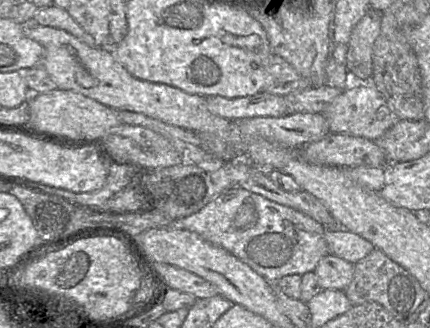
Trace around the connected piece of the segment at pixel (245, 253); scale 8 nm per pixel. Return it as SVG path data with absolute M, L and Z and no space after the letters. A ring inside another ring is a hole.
M241 187L225 191L198 212L175 220L170 227L197 233L204 240L225 249L249 265L269 282L277 282L287 275L313 272L320 259L329 254L324 238L326 228L322 224L298 210ZM246 202L254 204L257 221L250 227L234 228L233 220Z

